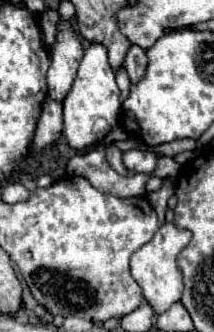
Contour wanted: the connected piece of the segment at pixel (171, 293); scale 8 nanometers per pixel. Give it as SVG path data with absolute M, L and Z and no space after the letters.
M165 223L163 227L159 227L155 237L149 243L145 243L141 249L137 249L131 257L131 277L139 283L145 301L153 307L157 315L161 315L161 311L167 311L173 303L181 299L183 275L177 267L177 255L189 245L189 239L191 239L189 231L181 231L173 223Z

